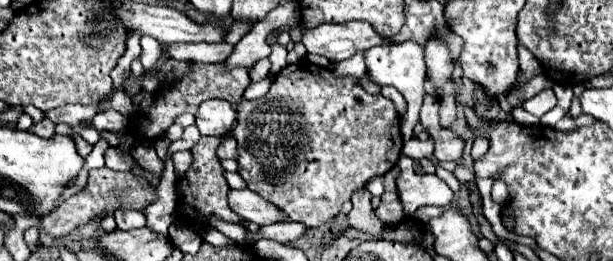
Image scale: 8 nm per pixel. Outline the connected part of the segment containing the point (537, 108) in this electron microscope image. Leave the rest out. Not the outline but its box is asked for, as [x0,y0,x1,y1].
[524,88,556,116]

